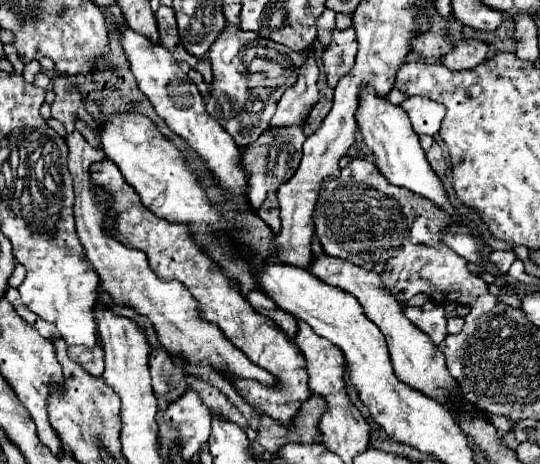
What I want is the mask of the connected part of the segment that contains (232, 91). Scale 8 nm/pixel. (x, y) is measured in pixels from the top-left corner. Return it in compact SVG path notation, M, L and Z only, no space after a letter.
M227 30L223 32L223 36L219 36L215 40L215 44L209 50L209 60L213 66L213 82L211 82L211 98L207 100L207 112L221 124L221 128L225 132L229 132L233 136L237 146L245 148L247 144L255 142L261 136L261 132L267 130L269 120L275 114L275 106L287 86L273 88L269 92L267 100L261 100L261 98L255 100L255 94L249 88L249 74L239 74L241 60L225 62L225 42L223 40L227 40Z

